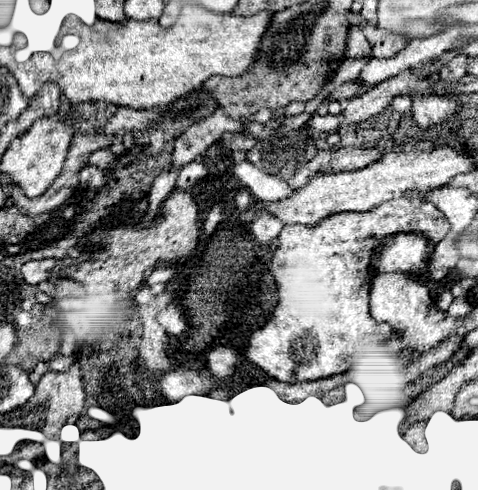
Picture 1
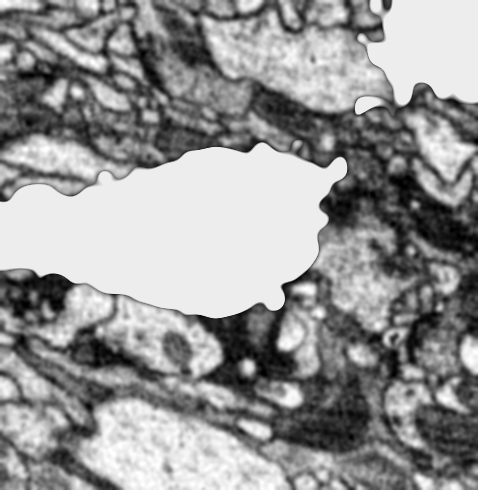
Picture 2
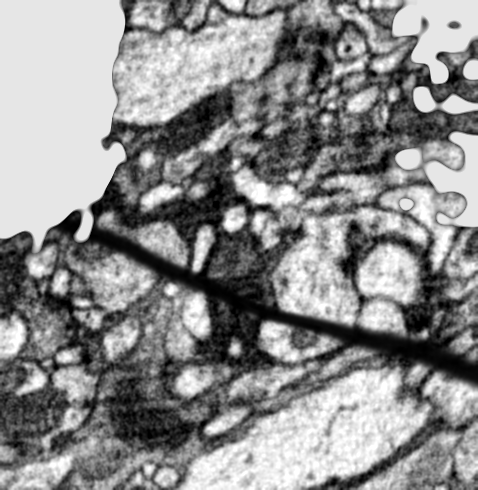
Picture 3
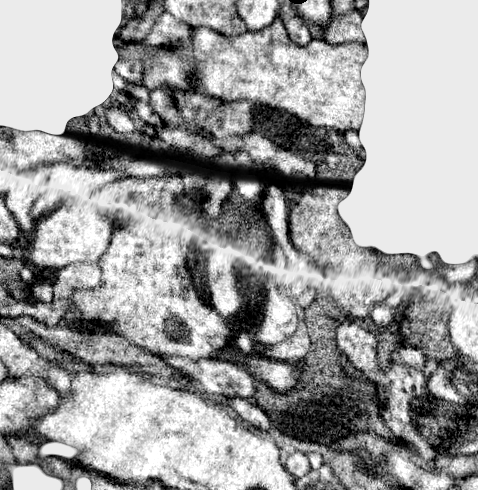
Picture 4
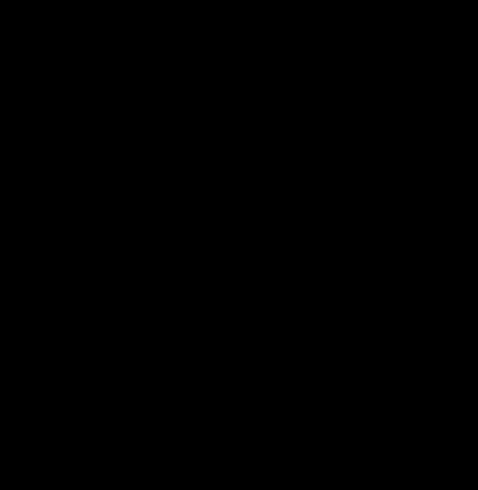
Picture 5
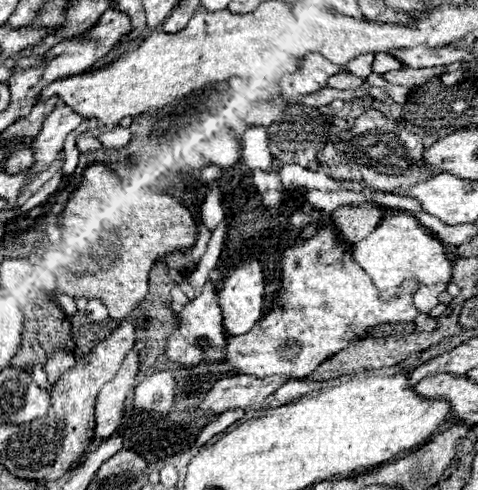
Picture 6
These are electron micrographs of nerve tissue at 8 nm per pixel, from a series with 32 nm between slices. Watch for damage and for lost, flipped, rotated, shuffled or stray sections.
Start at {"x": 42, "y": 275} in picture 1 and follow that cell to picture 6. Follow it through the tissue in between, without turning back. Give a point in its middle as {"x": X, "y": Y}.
{"x": 14, "y": 274}

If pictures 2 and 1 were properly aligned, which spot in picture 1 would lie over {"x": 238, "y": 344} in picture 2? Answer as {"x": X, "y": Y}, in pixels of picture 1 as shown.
{"x": 228, "y": 336}

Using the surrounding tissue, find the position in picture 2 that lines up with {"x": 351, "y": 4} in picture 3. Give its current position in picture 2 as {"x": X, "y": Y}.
{"x": 122, "y": 3}

